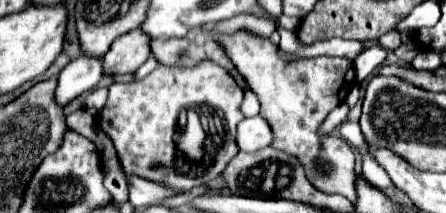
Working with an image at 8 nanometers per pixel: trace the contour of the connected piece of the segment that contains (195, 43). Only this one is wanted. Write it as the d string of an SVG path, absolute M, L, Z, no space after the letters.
M195 28L189 30L183 38L169 38L169 40L151 40L151 54L163 66L199 66L203 60L213 60L223 66L233 78L237 68L213 40L213 36L203 30Z

